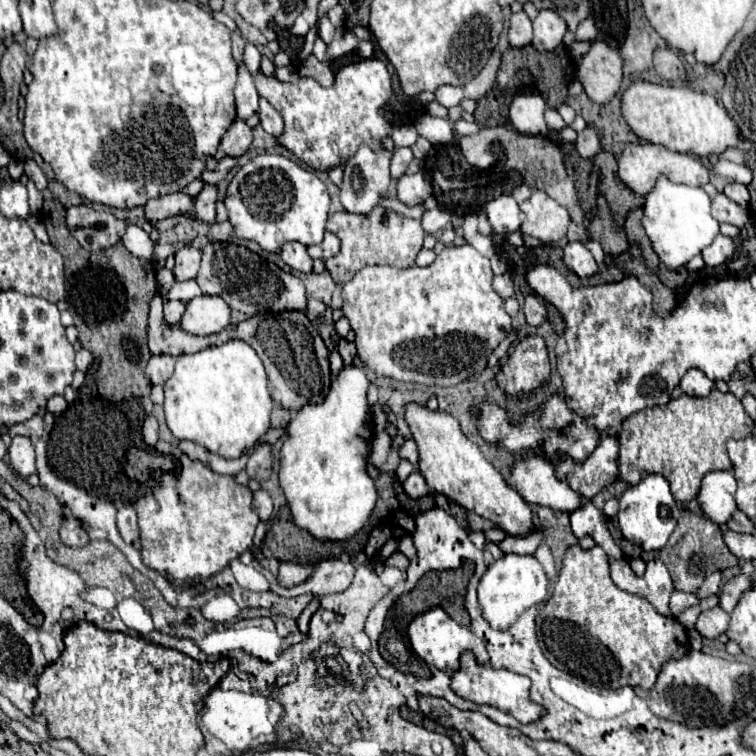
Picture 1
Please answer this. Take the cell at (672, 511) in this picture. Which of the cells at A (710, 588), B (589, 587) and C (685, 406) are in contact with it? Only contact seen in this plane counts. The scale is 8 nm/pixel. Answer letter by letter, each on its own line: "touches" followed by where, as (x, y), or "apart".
A: apart
B: apart
C: touches (664, 478)

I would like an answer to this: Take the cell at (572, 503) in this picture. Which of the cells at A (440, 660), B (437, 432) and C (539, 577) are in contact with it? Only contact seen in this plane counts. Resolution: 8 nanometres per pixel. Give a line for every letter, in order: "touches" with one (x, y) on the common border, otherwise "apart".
A: apart
B: touches (515, 490)
C: apart

